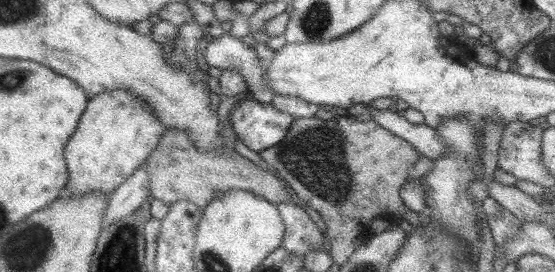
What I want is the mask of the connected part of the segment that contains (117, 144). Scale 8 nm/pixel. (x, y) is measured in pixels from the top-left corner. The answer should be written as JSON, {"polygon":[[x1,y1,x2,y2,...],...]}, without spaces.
{"polygon":[[126,90,96,94,87,100,78,118,74,133,64,146,66,184,70,196,102,192,107,196,138,167,143,166,150,151,156,147,165,127,142,100]]}

